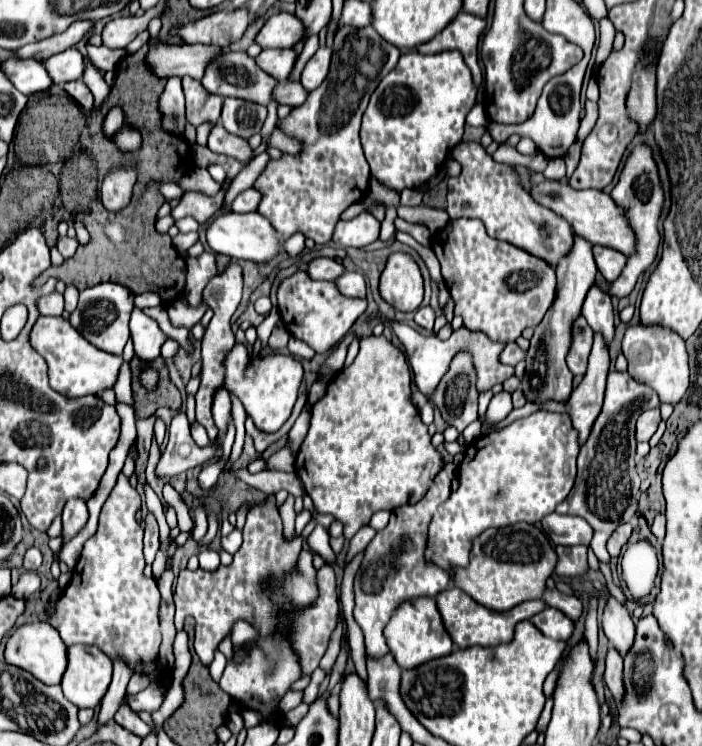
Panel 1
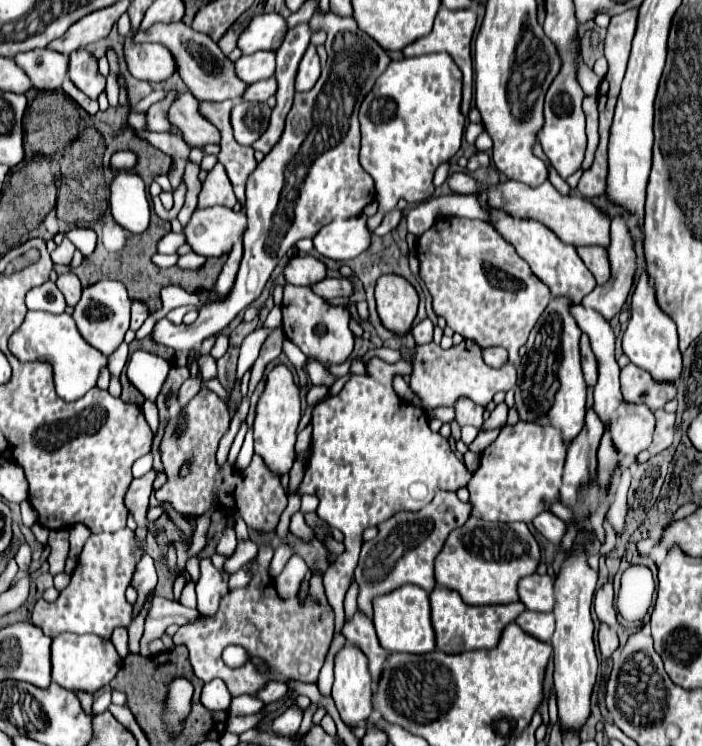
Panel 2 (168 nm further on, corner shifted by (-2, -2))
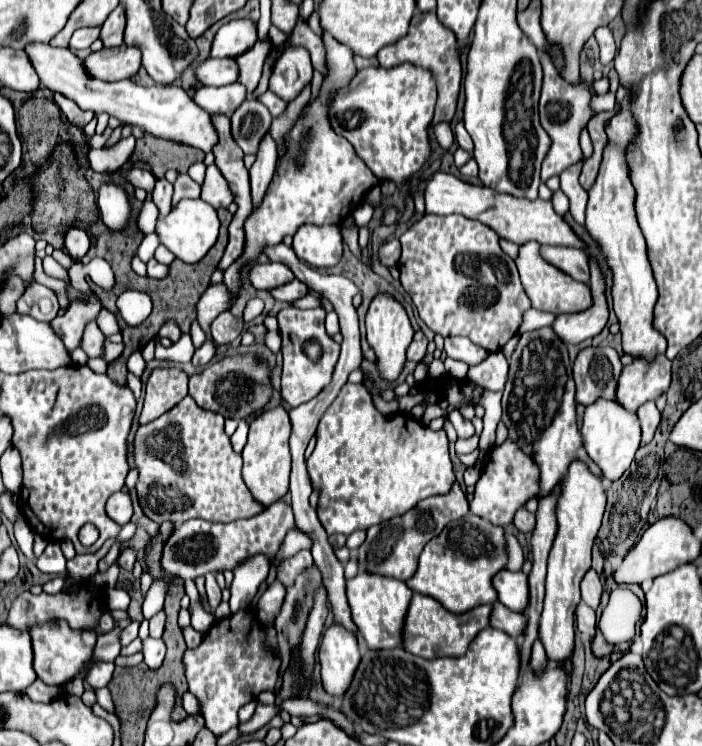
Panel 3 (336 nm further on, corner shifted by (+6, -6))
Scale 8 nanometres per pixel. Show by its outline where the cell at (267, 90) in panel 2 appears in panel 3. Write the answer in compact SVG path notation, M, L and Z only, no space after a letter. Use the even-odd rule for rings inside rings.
M227 84L227 86L197 86L193 100L209 114L231 114L237 106L241 106L247 98L245 86Z

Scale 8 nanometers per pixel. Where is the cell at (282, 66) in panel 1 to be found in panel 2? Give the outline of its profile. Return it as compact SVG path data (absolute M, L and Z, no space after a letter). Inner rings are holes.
M257 52L249 56L241 56L235 62L237 76L241 76L243 82L253 84L257 80L267 80L275 76L275 52Z

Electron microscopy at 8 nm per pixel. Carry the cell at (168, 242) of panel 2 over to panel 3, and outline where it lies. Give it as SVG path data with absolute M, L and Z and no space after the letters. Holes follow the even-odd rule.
M151 232L151 234L143 236L143 240L141 240L139 248L137 248L137 256L139 256L143 262L151 260L151 258L153 258L153 252L155 252L157 246L159 246L159 240L157 240L157 236Z

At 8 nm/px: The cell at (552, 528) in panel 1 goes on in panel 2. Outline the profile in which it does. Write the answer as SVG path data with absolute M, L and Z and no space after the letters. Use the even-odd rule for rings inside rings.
M541 512L541 514L533 520L533 526L535 526L549 542L553 542L553 544L561 544L563 536L565 536L565 532L567 532L567 524L565 524L561 518L557 518L555 514L551 514L551 512Z

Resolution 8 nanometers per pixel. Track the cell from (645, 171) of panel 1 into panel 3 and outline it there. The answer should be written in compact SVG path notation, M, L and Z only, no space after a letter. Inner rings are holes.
M591 262L591 292L593 292L593 306L579 314L561 314L551 324L553 332L565 340L565 344L581 344L587 338L597 336L609 318L607 302L605 302L605 284L603 274L595 262Z

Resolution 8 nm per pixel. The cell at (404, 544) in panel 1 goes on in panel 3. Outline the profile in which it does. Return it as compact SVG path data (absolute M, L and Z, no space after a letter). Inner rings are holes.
M453 482L453 488L447 494L441 496L429 496L421 500L415 508L409 512L395 516L391 520L385 520L383 524L371 526L367 530L367 540L361 544L357 550L357 560L359 560L359 570L361 572L375 572L383 576L391 576L397 580L409 580L415 570L417 570L417 560L423 550L423 546L437 536L449 522L463 518L469 512L467 498L463 490L459 488L459 482Z

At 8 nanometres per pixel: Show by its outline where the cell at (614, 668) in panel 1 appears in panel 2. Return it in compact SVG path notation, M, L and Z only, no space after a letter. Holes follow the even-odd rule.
M601 624L601 630L599 630L599 648L603 658L613 658L621 648L617 632L605 624Z

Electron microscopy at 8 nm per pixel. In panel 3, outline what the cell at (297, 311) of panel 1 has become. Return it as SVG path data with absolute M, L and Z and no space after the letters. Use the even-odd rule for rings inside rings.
M289 306L279 312L279 330L283 338L283 376L281 376L281 396L291 408L297 408L311 398L315 398L331 380L333 368L339 358L339 344L331 340L325 332L325 310L299 310Z

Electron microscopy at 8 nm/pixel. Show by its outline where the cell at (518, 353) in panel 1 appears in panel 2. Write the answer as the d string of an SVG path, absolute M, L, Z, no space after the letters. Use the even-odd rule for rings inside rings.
M485 348L483 350L483 360L491 366L491 368L501 368L503 364L507 364L507 352L505 348Z

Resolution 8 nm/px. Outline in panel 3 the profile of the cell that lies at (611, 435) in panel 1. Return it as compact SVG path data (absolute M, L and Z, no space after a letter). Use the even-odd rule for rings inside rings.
M661 354L653 360L635 358L629 366L623 368L617 386L617 400L619 404L635 412L641 404L655 400L669 388L671 382L671 360Z

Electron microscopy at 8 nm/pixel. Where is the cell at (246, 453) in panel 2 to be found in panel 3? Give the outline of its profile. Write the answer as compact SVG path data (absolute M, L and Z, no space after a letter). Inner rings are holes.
M241 420L237 430L235 430L235 434L231 436L231 444L233 444L233 450L235 450L235 452L241 452L241 450L243 450L243 446L245 446L245 442L247 442L248 431L249 424L247 424L245 420Z

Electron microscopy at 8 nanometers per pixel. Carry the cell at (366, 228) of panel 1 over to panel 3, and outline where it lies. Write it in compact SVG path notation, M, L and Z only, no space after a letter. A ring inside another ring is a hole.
M303 224L293 236L293 250L299 260L313 268L329 268L341 260L343 238L339 226Z

